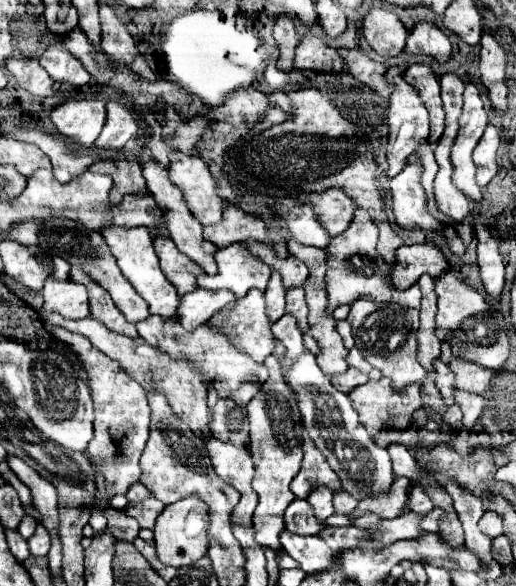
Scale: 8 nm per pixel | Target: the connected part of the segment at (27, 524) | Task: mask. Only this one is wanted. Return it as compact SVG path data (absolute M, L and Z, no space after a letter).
M24 515L24 517L22 517L22 523L18 525L20 535L22 535L24 539L30 539L30 535L34 533L34 529L36 529L36 519L30 517L30 515Z

